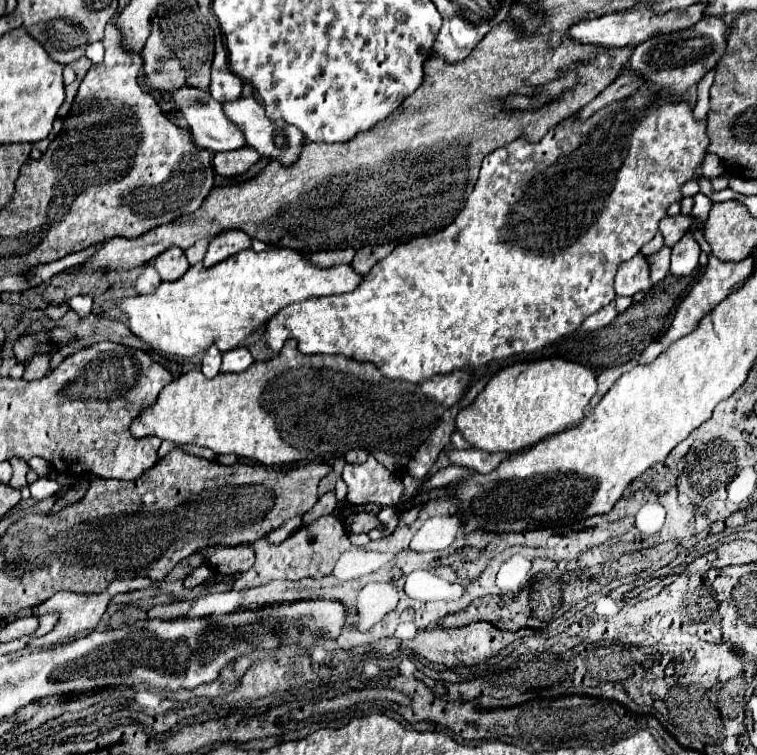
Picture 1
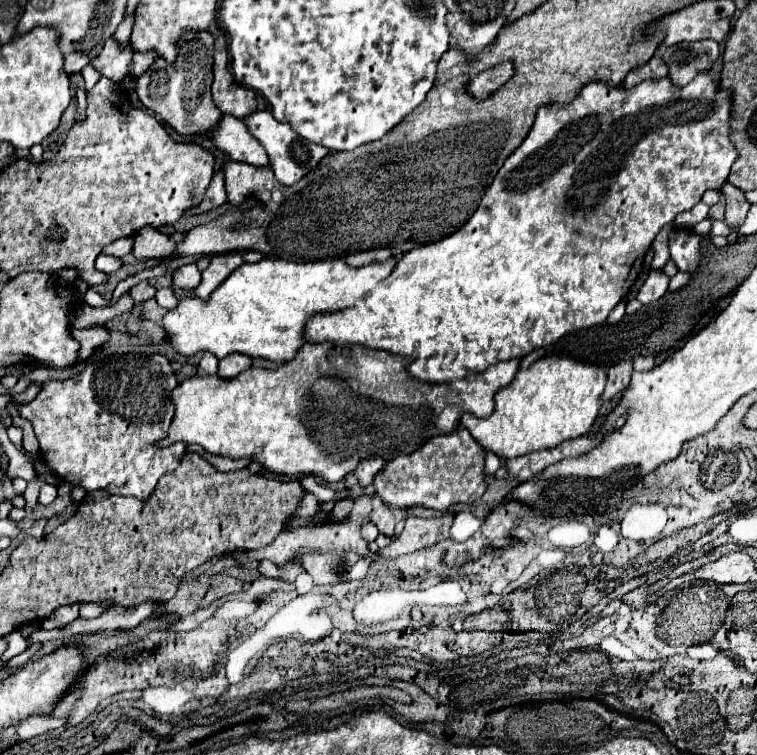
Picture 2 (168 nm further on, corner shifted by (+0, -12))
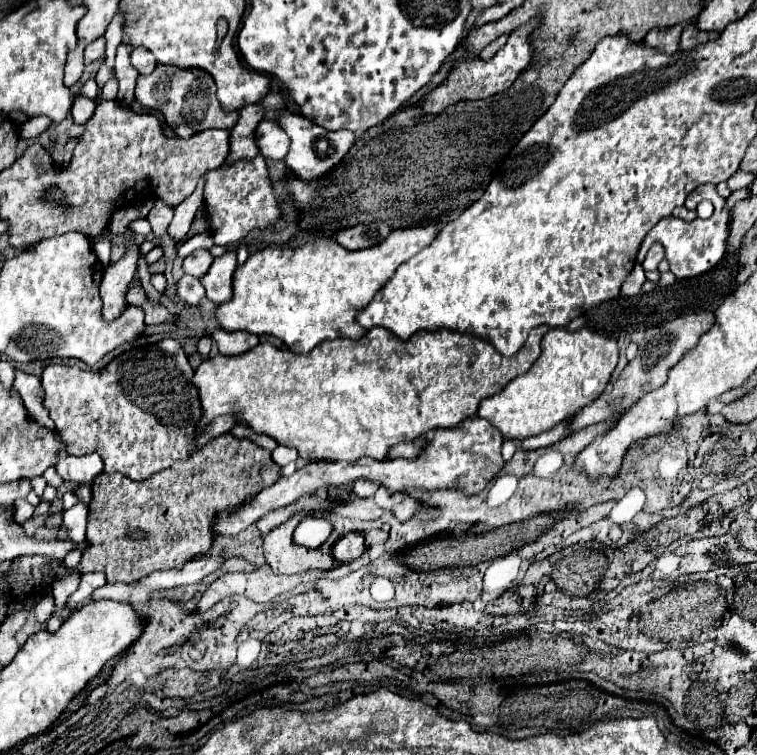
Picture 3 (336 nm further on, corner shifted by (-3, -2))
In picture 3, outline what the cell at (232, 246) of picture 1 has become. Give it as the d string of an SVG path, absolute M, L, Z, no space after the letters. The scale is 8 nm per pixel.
M226 251L222 257L214 259L208 273L200 279L210 301L222 303L232 297L232 275L236 265L236 251Z

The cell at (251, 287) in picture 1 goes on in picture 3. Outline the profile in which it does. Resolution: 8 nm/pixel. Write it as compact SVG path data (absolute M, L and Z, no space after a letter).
M396 229L386 241L362 251L342 249L332 239L306 243L304 247L298 249L260 249L252 253L246 259L246 263L238 265L232 279L234 295L230 301L220 303L216 307L212 317L218 323L218 327L228 333L246 331L252 335L272 335L284 341L286 347L292 349L294 353L308 353L326 339L338 339L338 337L360 339L366 333L366 329L356 325L354 313L374 297L378 287L382 287L382 283L388 277L392 277L398 265L414 257L426 245L430 245L436 233L438 229Z

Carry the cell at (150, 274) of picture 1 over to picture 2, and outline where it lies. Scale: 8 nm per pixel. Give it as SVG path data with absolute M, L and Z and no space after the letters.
M171 287L169 289L159 289L157 295L155 295L155 299L165 309L175 309L177 307L177 295L175 295L175 291Z

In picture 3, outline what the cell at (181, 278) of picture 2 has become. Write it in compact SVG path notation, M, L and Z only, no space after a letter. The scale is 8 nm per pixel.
M194 251L192 255L188 255L186 259L184 259L184 265L182 265L182 269L184 269L184 273L186 275L192 275L192 277L202 277L202 275L206 275L206 271L210 269L210 265L212 265L212 255L210 255L210 251Z

